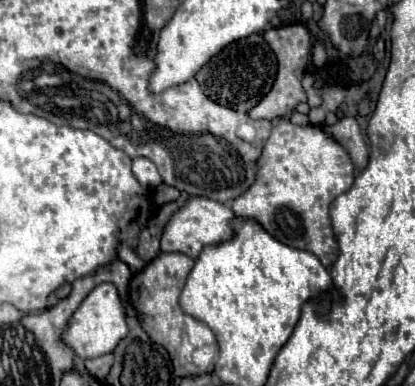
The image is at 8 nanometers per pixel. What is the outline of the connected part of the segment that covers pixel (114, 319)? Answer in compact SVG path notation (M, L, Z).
M98 284L78 306L78 310L72 314L72 320L62 332L62 342L70 346L76 354L76 358L86 360L86 358L98 358L102 354L108 354L116 348L116 344L128 334L126 326L126 316L124 308L120 304L118 292L112 284Z

